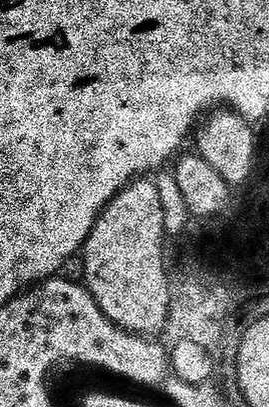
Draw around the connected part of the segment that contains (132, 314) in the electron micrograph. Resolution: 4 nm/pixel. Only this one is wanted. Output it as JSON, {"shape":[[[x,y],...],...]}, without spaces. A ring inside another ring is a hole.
{"shape":[[[140,178],[132,180],[131,183],[126,184],[116,196],[107,203],[105,211],[99,215],[98,220],[95,221],[93,230],[89,234],[89,238],[83,243],[81,249],[81,257],[83,256],[83,276],[85,286],[93,294],[93,298],[97,302],[97,306],[101,306],[101,310],[107,317],[116,324],[119,328],[124,328],[126,332],[134,332],[140,336],[148,338],[154,337],[155,332],[162,333],[167,326],[167,319],[170,318],[170,278],[169,278],[169,265],[163,261],[163,240],[167,232],[165,230],[165,216],[162,213],[161,199],[158,194],[158,188],[155,185],[154,179]]]}

